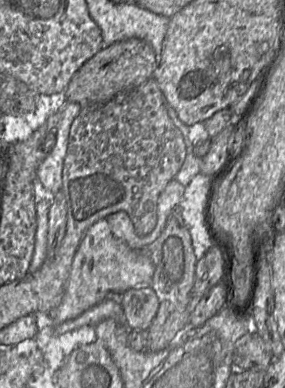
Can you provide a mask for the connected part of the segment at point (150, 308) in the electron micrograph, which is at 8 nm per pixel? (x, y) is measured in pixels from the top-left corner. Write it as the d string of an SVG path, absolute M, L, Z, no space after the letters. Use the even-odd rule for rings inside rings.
M133 287L119 296L125 324L132 330L147 330L160 305L160 298L152 287Z

